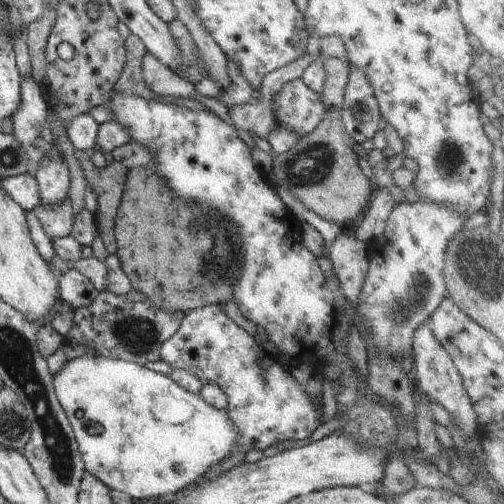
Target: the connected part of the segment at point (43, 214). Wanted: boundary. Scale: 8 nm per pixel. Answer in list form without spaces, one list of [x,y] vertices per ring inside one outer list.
[[[68,196],[56,205],[44,207],[39,204],[32,212],[40,220],[44,233],[51,241],[71,235],[77,223]]]

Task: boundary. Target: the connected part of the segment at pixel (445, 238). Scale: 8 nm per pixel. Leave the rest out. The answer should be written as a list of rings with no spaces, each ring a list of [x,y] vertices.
[[[427,201],[394,205],[382,234],[376,238],[376,256],[369,262],[358,298],[359,314],[369,326],[373,347],[395,359],[402,360],[404,354],[412,355],[416,328],[427,324],[434,310],[447,297],[443,271],[448,242],[468,218]]]

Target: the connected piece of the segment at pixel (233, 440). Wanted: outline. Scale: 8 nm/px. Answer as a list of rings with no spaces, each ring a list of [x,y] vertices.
[[[84,356],[67,361],[62,369],[53,376],[53,388],[55,389],[58,401],[68,418],[73,436],[75,437],[84,469],[94,476],[100,483],[103,483],[108,489],[124,492],[132,499],[144,500],[162,497],[170,493],[176,493],[194,482],[200,480],[203,475],[209,472],[214,466],[222,463],[229,458],[239,444],[239,432],[234,427],[234,423],[227,416],[224,409],[216,409],[207,404],[199,394],[190,393],[183,387],[176,385],[176,382],[169,375],[162,375],[149,370],[144,365],[122,361],[119,359],[108,359],[105,357]]]

